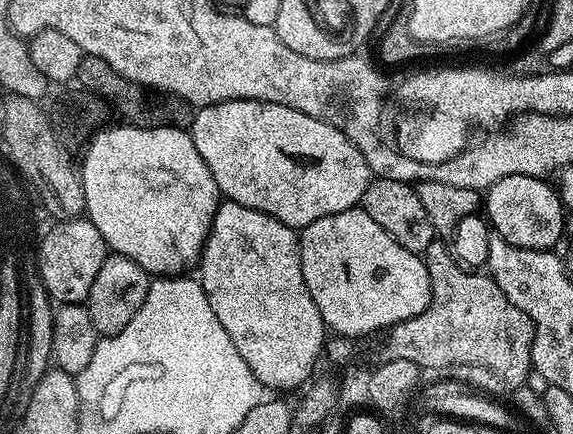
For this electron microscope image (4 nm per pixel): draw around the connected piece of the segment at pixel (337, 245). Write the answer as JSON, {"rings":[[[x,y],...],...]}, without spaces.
{"rings":[[[363,207],[315,219],[300,230],[299,244],[307,291],[319,307],[326,330],[334,329],[338,338],[356,339],[364,333],[388,331],[429,305],[431,279],[424,260],[383,231]]]}

